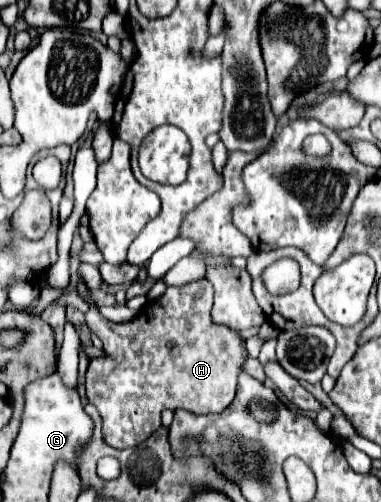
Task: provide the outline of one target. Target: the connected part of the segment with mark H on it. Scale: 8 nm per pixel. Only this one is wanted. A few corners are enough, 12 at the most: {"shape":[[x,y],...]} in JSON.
{"shape":[[209,280],[169,286],[115,324],[89,300],[107,358],[87,398],[123,450],[165,408],[221,412],[243,350],[211,322]]}

